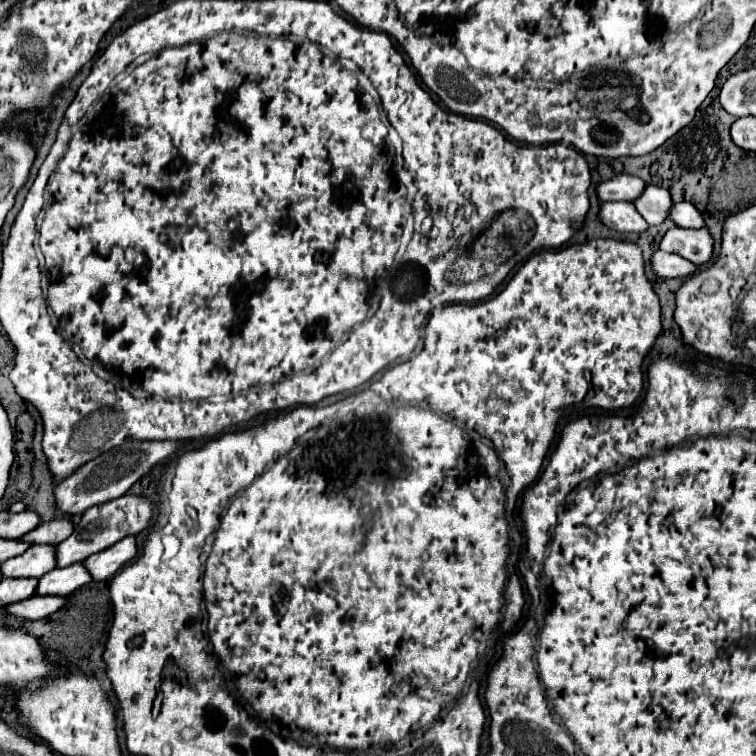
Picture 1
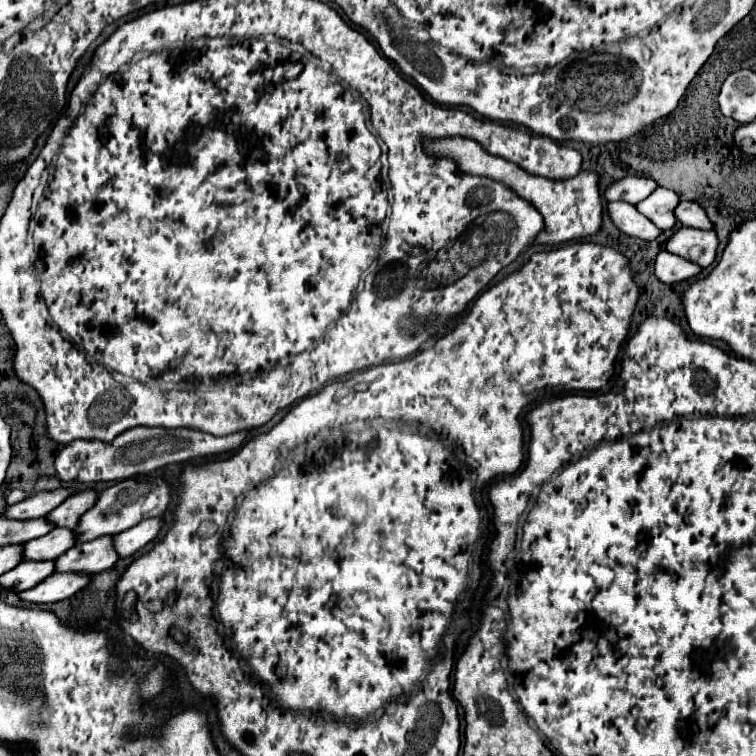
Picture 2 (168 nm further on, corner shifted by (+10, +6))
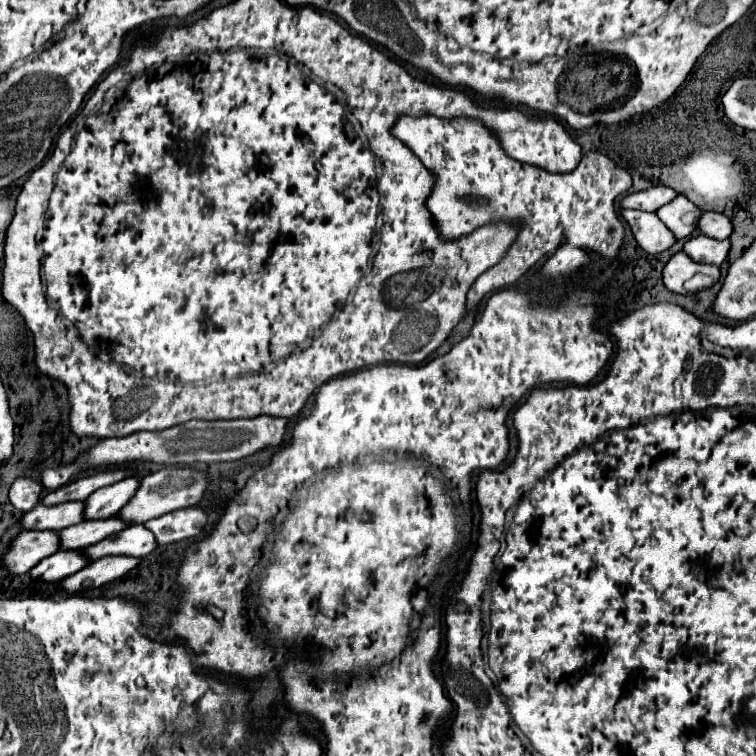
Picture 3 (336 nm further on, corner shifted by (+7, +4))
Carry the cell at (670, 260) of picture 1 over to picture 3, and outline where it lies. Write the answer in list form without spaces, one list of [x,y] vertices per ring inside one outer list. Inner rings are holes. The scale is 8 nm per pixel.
[[[678,252],[670,258],[670,262],[664,266],[664,284],[668,290],[678,292],[678,294],[686,294],[684,290],[684,282],[688,278],[692,278],[696,272],[708,274],[714,280],[720,280],[720,268],[718,266],[710,266],[710,264],[700,264],[694,262],[690,256],[686,256],[686,252]]]

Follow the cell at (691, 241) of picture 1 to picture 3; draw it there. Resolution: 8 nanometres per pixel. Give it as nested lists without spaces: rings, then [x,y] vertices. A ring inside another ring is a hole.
[[[704,234],[688,238],[684,244],[684,252],[694,260],[694,262],[704,262],[704,264],[716,264],[720,266],[728,252],[730,252],[730,240],[714,240]]]

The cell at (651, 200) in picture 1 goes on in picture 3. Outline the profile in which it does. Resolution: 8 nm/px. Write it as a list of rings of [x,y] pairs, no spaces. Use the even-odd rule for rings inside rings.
[[[680,194],[670,204],[662,206],[656,214],[674,232],[676,238],[688,238],[698,228],[700,212],[702,210],[696,204]]]

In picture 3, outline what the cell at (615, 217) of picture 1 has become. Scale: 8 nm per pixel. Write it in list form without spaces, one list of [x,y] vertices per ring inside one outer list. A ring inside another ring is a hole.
[[[624,210],[622,216],[630,224],[638,246],[650,254],[662,254],[676,242],[676,236],[666,228],[664,222],[660,222],[656,214],[640,210]]]

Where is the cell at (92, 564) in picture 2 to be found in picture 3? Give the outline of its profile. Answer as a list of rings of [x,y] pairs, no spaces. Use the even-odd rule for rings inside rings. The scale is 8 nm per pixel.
[[[140,524],[140,526],[130,526],[114,536],[108,536],[104,540],[100,540],[98,544],[92,544],[88,548],[84,548],[84,554],[90,560],[98,560],[104,556],[136,556],[136,558],[144,558],[148,556],[152,550],[158,548],[156,538],[152,536],[152,532]]]

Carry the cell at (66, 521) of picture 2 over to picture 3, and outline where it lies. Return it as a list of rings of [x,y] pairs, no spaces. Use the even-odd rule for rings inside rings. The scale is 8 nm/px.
[[[126,478],[120,480],[112,486],[104,486],[96,490],[92,496],[86,498],[86,520],[100,520],[100,518],[110,518],[120,512],[128,500],[136,494],[136,488],[140,488],[138,478]]]

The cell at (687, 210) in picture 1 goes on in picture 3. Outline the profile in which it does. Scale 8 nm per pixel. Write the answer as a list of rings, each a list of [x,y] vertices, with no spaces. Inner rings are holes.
[[[704,212],[698,226],[700,226],[702,234],[716,238],[716,240],[726,240],[732,234],[730,218],[724,214],[718,214],[718,212]]]

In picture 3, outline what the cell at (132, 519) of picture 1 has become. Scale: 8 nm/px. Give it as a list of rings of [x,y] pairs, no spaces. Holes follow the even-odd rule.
[[[166,466],[154,474],[148,474],[142,478],[142,484],[136,492],[136,496],[122,508],[122,512],[118,514],[118,518],[134,522],[134,524],[144,524],[152,518],[158,518],[162,514],[174,512],[178,508],[188,508],[188,506],[196,506],[206,488],[210,486],[210,478],[206,472],[202,470],[194,470],[194,468],[176,468],[176,466]]]

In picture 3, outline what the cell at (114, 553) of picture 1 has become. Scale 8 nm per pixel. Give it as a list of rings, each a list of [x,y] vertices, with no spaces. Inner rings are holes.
[[[190,506],[148,520],[144,526],[154,532],[158,544],[170,544],[198,536],[204,530],[206,522],[208,522],[208,514],[200,506]]]

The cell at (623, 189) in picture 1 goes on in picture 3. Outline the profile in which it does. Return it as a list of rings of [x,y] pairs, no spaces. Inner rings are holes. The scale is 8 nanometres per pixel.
[[[656,186],[644,192],[636,192],[630,194],[622,200],[622,208],[634,208],[634,210],[644,210],[644,212],[656,212],[658,208],[662,208],[664,204],[672,202],[678,196],[678,192],[674,188],[668,186]]]

